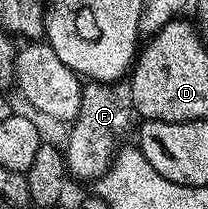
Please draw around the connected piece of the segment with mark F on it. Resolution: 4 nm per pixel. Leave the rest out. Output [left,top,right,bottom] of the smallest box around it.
[64,82,134,181]

